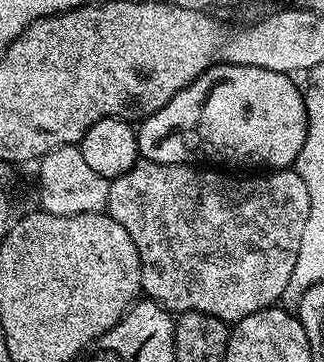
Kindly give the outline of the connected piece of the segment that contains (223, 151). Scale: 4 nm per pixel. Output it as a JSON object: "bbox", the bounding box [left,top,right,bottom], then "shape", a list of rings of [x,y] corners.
{"bbox":[137,64,307,172],"shape":[[[226,64],[210,66],[197,80],[193,80],[181,92],[177,92],[173,96],[173,100],[169,100],[169,104],[165,104],[165,108],[153,112],[138,123],[137,133],[139,136],[140,159],[144,162],[156,162],[157,164],[169,164],[170,166],[219,164],[215,162],[224,162],[227,166],[260,166],[258,169],[263,172],[274,172],[294,167],[295,161],[298,160],[299,153],[301,152],[301,144],[305,144],[305,136],[307,135],[307,109],[303,99],[304,91],[301,89],[301,86],[299,90],[298,84],[294,82],[295,80],[292,75],[273,72],[269,68],[229,66]]]}

